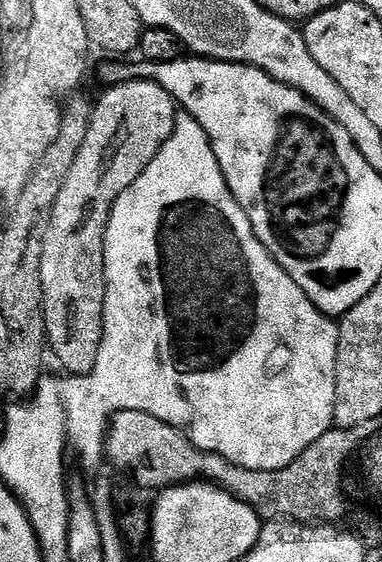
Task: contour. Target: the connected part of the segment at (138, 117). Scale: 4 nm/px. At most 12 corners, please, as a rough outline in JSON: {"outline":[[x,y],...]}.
{"outline":[[114,84],[47,213],[47,347],[69,376],[98,362],[104,231],[178,105]]}

